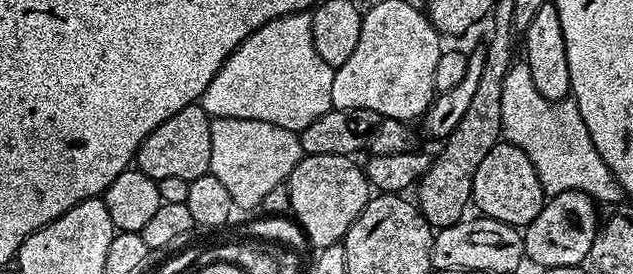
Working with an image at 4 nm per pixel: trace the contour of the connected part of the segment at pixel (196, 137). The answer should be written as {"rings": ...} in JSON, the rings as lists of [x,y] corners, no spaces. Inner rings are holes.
{"rings":[[[200,104],[182,108],[182,112],[174,112],[174,116],[170,116],[170,120],[158,124],[158,128],[154,128],[154,132],[150,132],[150,136],[146,136],[146,140],[142,140],[142,144],[136,150],[135,169],[142,171],[156,182],[167,180],[170,176],[179,176],[181,180],[193,182],[198,176],[209,173],[211,168],[211,122],[212,118]]]}

